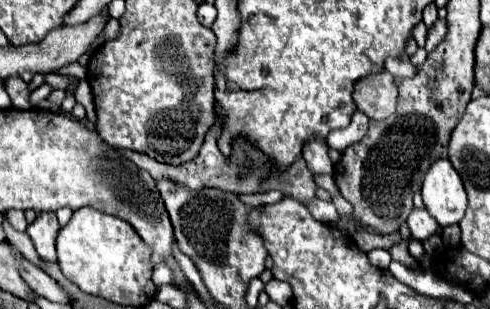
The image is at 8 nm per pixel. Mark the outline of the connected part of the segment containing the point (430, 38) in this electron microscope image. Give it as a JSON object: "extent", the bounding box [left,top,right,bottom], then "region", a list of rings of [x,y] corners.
{"extent":[427,20,447,46],"region":[[[437,20],[437,24],[433,28],[429,28],[427,34],[427,46],[437,46],[437,42],[441,42],[447,34],[447,22],[445,20]]]}

